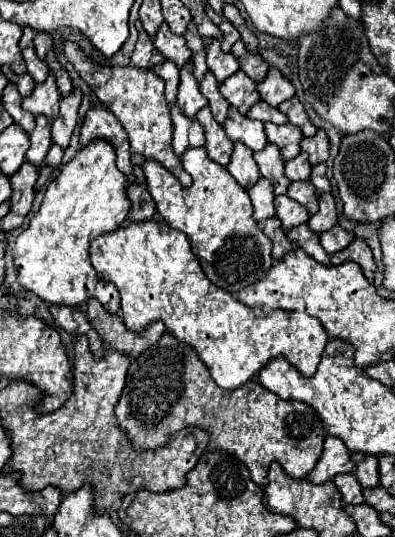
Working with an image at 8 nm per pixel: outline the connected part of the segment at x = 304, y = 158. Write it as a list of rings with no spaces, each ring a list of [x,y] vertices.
[[[300,152],[294,160],[286,162],[286,178],[290,180],[308,180],[310,178],[310,162],[308,162],[308,154]]]

